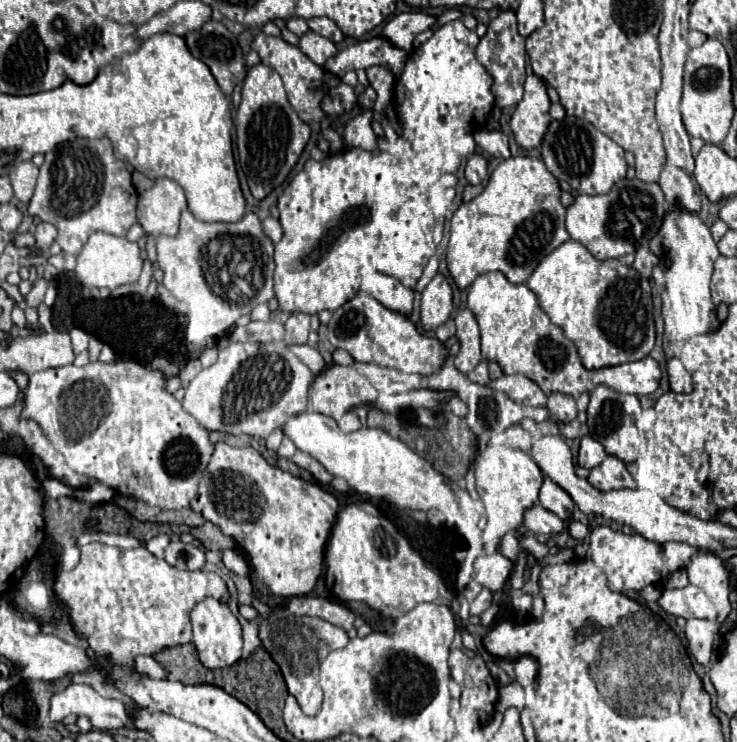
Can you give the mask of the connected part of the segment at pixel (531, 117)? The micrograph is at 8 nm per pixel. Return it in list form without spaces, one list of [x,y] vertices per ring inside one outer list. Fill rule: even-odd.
[[[536,74],[528,76],[524,84],[524,98],[516,106],[510,120],[514,138],[522,148],[536,148],[542,142],[552,120],[548,110],[550,98],[544,80],[540,80]]]

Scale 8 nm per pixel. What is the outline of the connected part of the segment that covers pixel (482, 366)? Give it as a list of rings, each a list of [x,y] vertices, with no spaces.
[[[482,360],[470,374],[468,374],[468,378],[472,380],[472,382],[476,382],[476,384],[488,384],[490,382],[490,378],[488,378],[488,364]]]

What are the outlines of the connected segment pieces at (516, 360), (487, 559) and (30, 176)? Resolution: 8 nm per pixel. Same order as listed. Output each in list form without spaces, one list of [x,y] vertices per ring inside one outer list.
[[[488,272],[478,276],[468,288],[468,308],[472,310],[482,334],[482,358],[500,364],[504,374],[522,374],[534,380],[544,394],[560,392],[574,400],[604,384],[624,394],[652,394],[660,384],[660,366],[654,358],[646,356],[636,362],[608,366],[600,370],[586,370],[578,350],[564,332],[550,322],[540,308],[536,294],[526,284],[512,284],[502,272]]]
[[[492,554],[492,556],[482,556],[476,566],[476,582],[490,588],[492,592],[500,590],[504,582],[510,578],[514,564],[502,556],[502,554]]]
[[[22,162],[16,168],[12,168],[10,172],[10,180],[12,180],[12,188],[14,188],[14,196],[20,202],[28,202],[32,198],[32,192],[36,188],[36,180],[38,180],[38,168],[32,162]]]

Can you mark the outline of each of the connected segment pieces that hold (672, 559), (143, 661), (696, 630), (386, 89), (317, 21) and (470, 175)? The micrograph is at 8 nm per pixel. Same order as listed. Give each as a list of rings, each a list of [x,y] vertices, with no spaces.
[[[598,526],[592,530],[590,550],[592,550],[592,562],[604,570],[608,578],[608,586],[618,592],[642,590],[648,584],[658,584],[658,580],[664,580],[672,572],[686,568],[692,554],[698,552],[690,544],[676,544],[676,542],[656,544],[644,540],[640,534],[622,534],[622,532],[614,532],[608,526]]]
[[[138,656],[136,658],[136,668],[142,674],[148,674],[150,678],[166,678],[166,670],[152,658],[152,656]]]
[[[688,620],[686,622],[686,638],[690,644],[690,652],[692,656],[702,664],[708,666],[712,652],[714,652],[714,634],[718,630],[716,622],[712,620]]]
[[[380,66],[368,68],[366,74],[368,74],[368,80],[370,80],[372,88],[374,88],[376,94],[378,94],[378,98],[376,98],[376,102],[374,102],[374,112],[384,112],[386,106],[390,104],[390,100],[392,100],[394,76],[392,76],[386,68],[380,68]]]
[[[320,16],[320,18],[310,18],[308,20],[308,26],[312,32],[324,36],[324,38],[330,38],[332,42],[340,42],[344,38],[344,34],[340,32],[340,28],[336,26],[334,20],[326,18],[326,16]]]
[[[476,153],[468,156],[464,174],[466,174],[466,180],[470,184],[480,184],[482,180],[486,180],[489,177],[487,160],[484,160],[484,156]]]

